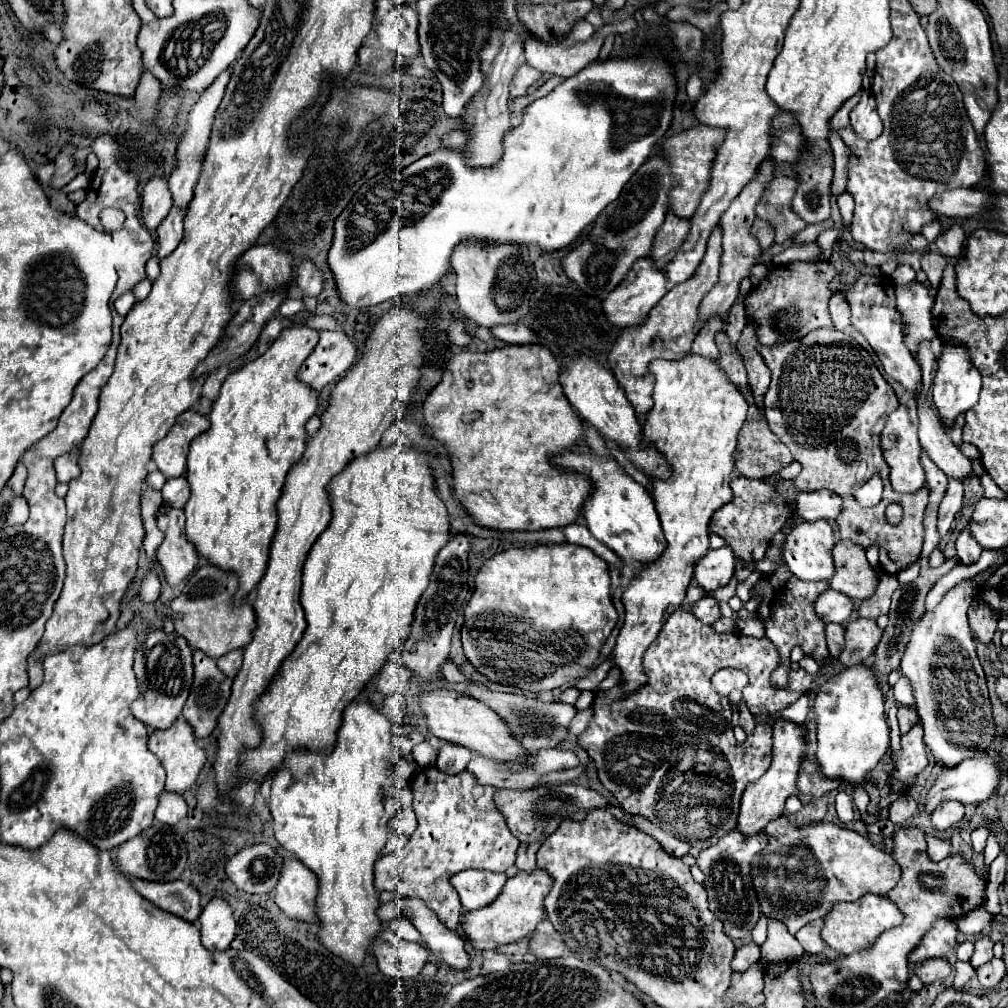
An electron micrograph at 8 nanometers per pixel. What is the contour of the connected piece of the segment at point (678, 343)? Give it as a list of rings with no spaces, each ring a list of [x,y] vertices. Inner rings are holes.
[[[718,225],[710,235],[707,243],[706,253],[701,261],[701,265],[697,267],[697,271],[683,283],[671,287],[665,297],[651,309],[645,325],[641,327],[629,327],[625,329],[619,339],[615,341],[615,345],[609,351],[609,365],[613,375],[617,377],[617,381],[623,385],[627,399],[631,401],[637,417],[645,417],[647,411],[651,409],[651,383],[649,383],[649,363],[653,359],[669,359],[669,361],[679,361],[683,359],[689,349],[691,343],[695,339],[695,323],[697,323],[697,307],[703,299],[703,295],[709,291],[709,287],[713,287],[717,283],[717,275],[720,269],[720,257],[723,253],[722,233],[720,225]]]

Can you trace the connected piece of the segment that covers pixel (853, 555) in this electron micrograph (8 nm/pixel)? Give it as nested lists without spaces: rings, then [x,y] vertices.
[[[839,541],[833,547],[835,575],[829,587],[855,599],[863,601],[875,593],[881,569],[873,569],[865,557],[865,549],[855,543]]]

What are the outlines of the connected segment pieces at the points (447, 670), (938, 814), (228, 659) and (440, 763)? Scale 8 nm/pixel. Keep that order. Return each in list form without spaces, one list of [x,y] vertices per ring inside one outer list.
[[[447,661],[445,665],[443,665],[443,679],[447,681],[447,683],[465,683],[465,677],[463,677],[463,673],[455,667],[455,663],[451,663],[451,661]]]
[[[947,801],[935,809],[931,815],[931,823],[935,833],[945,833],[955,827],[963,819],[963,805],[957,801]]]
[[[235,649],[235,651],[231,651],[231,653],[227,653],[227,655],[223,655],[223,657],[219,657],[217,659],[217,663],[219,663],[219,669],[227,675],[227,677],[235,677],[237,675],[237,671],[241,669],[241,661],[243,661],[243,651],[241,649]]]
[[[443,743],[439,749],[439,757],[437,757],[435,767],[439,767],[441,771],[447,771],[449,775],[457,775],[459,771],[465,771],[471,757],[473,757],[473,753],[467,751],[465,747]]]

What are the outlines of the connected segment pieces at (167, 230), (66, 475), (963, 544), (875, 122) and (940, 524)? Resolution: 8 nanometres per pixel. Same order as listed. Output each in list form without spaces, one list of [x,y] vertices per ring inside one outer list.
[[[177,207],[171,209],[167,219],[159,225],[157,229],[157,257],[165,259],[175,251],[175,247],[181,243],[183,237],[183,217],[185,213],[179,211]]]
[[[79,451],[61,455],[61,457],[55,459],[55,473],[57,473],[59,483],[69,483],[71,479],[79,477],[81,471],[79,471],[79,465],[77,465],[77,457],[79,457]]]
[[[965,527],[963,533],[957,539],[957,555],[959,555],[959,561],[963,565],[973,565],[973,563],[979,561],[981,551],[983,549],[979,547],[979,543],[969,535],[969,527]]]
[[[863,91],[859,103],[849,113],[849,121],[859,137],[863,137],[863,139],[879,137],[879,133],[883,131],[883,123],[877,115],[877,107],[875,107],[875,99],[873,99],[871,91]]]
[[[949,479],[949,487],[945,491],[945,497],[939,505],[939,519],[937,519],[937,529],[941,535],[947,535],[955,515],[961,511],[963,507],[963,483]]]

